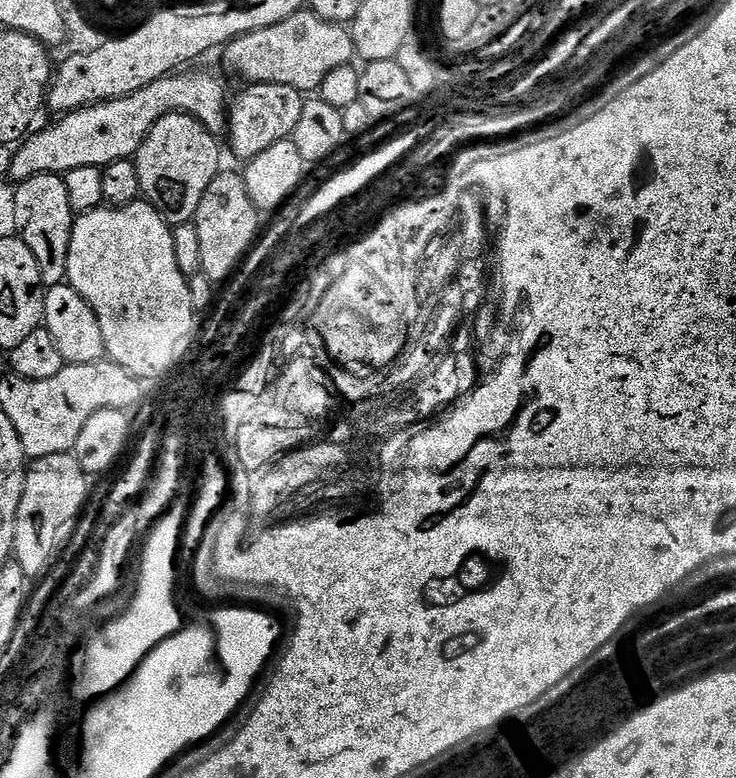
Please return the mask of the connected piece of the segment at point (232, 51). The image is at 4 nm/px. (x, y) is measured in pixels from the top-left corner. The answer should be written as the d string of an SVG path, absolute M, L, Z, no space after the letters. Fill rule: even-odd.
M301 10L274 26L231 40L222 55L225 66L237 72L244 82L294 86L302 94L312 94L319 90L330 70L353 63L356 47L345 25L326 22L311 10Z

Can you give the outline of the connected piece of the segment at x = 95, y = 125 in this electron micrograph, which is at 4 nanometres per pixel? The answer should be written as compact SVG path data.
M192 70L163 76L150 82L150 86L142 86L142 90L117 100L75 108L72 112L63 113L41 132L33 131L16 148L11 179L19 182L47 172L63 174L78 166L94 166L103 170L110 162L133 159L150 130L154 130L160 119L171 112L184 112L200 120L202 126L213 134L223 133L228 127L230 107L230 95L223 78L212 72L188 71Z

